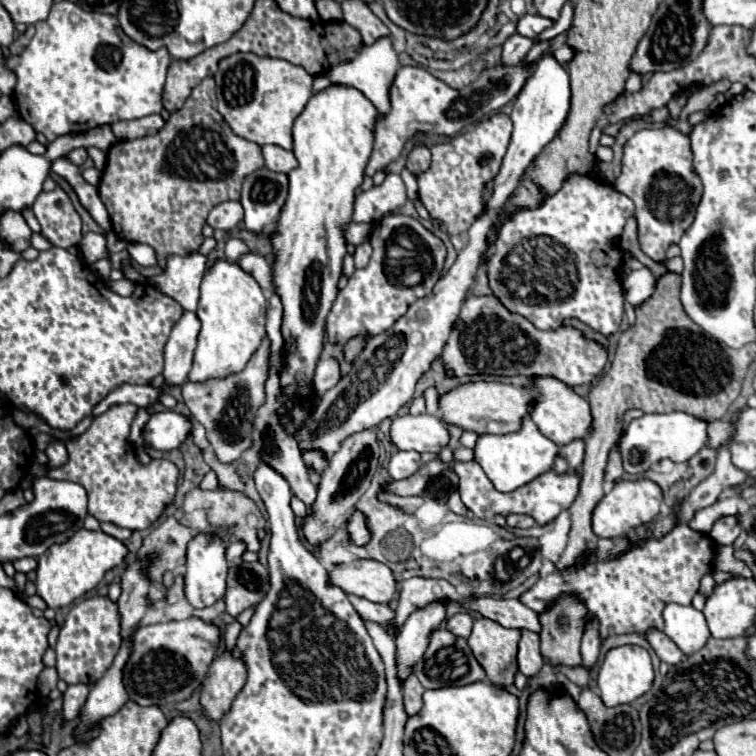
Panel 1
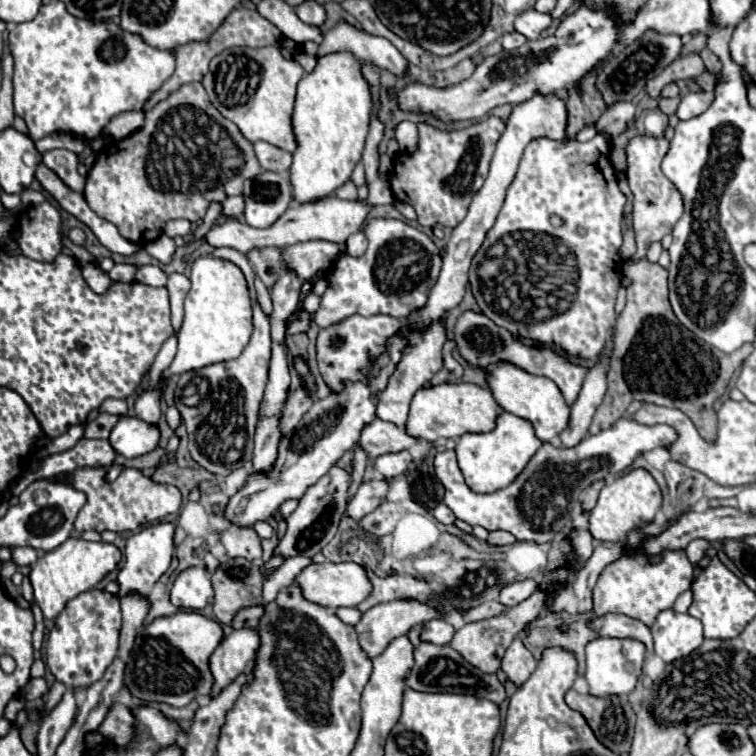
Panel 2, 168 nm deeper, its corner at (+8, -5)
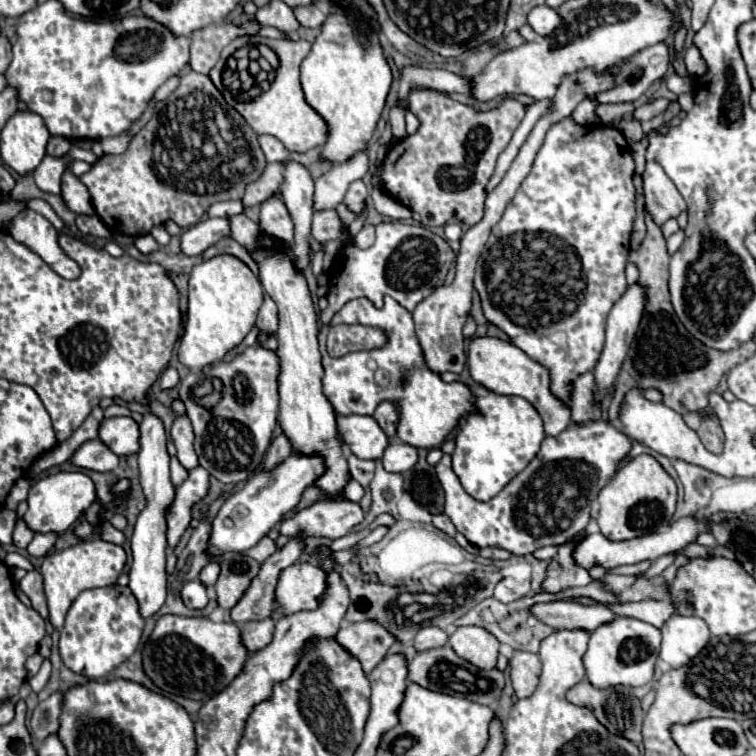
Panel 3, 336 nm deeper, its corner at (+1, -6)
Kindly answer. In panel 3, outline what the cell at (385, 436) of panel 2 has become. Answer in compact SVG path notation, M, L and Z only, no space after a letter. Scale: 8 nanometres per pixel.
M336 416L336 422L344 446L358 458L378 460L390 442L372 416Z

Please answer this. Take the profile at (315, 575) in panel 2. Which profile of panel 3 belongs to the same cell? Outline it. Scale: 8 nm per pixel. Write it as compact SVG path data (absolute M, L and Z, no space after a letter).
M296 562L280 572L274 598L278 614L294 614L300 610L314 610L324 592L326 574L310 562Z

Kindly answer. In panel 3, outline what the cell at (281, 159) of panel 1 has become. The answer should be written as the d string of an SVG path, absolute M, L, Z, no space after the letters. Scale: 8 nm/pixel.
M262 134L258 136L258 142L268 162L286 162L290 158L290 152L284 148L284 144L278 138L270 134Z

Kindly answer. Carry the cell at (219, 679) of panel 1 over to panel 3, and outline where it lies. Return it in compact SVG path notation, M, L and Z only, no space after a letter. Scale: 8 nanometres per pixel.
M264 618L258 622L244 622L242 626L242 642L250 654L264 648L272 640L272 634L274 634L272 618Z

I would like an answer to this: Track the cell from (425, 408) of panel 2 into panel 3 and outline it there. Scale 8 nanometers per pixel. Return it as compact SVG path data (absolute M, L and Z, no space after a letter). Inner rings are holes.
M384 296L384 306L382 308L376 308L368 298L356 298L356 300L350 300L346 302L332 318L332 324L364 324L364 326L376 326L376 328L382 328L386 330L388 334L388 344L380 350L362 350L362 352L348 352L340 358L332 358L328 352L326 352L326 334L328 334L328 326L322 326L320 334L318 334L318 342L320 342L320 354L322 354L322 366L324 366L324 378L322 378L322 390L328 398L328 402L332 404L334 412L338 414L364 414L364 416L372 416L374 414L374 408L388 400L392 404L396 404L398 408L398 438L414 448L438 448L444 438L452 432L452 428L456 426L456 422L466 414L466 412L472 412L472 394L468 390L466 384L462 382L444 382L440 378L440 374L432 372L430 368L422 366L422 348L418 344L418 338L414 334L414 322L412 322L412 314L400 306L394 298L390 296ZM376 370L382 370L388 378L388 384L386 386L378 386L374 384L374 372Z

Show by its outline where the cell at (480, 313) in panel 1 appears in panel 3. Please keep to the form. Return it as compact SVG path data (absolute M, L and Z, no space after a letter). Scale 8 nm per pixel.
M586 372L572 384L572 396L570 396L570 410L572 410L572 420L576 424L590 422L590 420L600 420L602 410L600 406L594 406L594 374Z

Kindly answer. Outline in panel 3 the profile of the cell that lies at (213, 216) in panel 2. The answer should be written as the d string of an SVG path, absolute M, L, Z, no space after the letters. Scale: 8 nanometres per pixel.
M228 200L228 202L216 202L208 208L208 214L222 214L224 218L232 216L232 214L240 214L242 212L242 200Z

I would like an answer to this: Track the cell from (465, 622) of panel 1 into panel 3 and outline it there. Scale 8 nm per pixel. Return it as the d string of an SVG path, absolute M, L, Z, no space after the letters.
M426 626L420 628L412 646L416 648L416 652L424 652L424 650L432 650L432 648L440 648L448 642L448 634L436 626Z

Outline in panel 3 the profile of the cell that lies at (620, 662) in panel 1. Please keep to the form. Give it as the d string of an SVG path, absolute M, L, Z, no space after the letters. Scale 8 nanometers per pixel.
M618 616L612 622L600 624L588 642L588 650L582 658L586 668L586 678L594 686L644 686L654 676L654 664L660 652L660 630L648 622Z

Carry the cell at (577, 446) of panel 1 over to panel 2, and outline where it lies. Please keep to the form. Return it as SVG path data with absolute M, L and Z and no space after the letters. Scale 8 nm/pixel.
M603 363L589 369L583 389L581 389L577 401L571 405L569 425L559 435L559 443L563 449L571 449L585 439L591 419L593 419L593 413L595 413L597 405L603 401L603 395L607 391L605 373L607 373L607 365L603 365Z

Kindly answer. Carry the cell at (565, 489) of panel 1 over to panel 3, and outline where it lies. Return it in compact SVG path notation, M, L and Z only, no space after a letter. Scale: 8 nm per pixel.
M608 422L572 424L558 436L546 436L536 458L488 502L474 500L464 492L460 480L452 474L450 454L444 454L434 470L446 496L444 514L470 544L504 548L510 554L522 556L542 546L564 544L566 538L586 530L592 502L628 452L630 438Z

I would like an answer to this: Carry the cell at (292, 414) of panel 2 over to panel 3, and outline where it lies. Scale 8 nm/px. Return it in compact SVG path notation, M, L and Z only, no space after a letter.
M278 434L278 436L272 440L272 444L270 444L268 452L266 452L264 470L266 470L266 472L274 470L274 468L276 468L278 464L282 464L290 454L292 454L292 446L290 446L288 438L284 438L284 434Z

